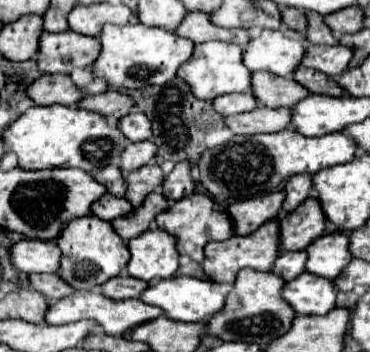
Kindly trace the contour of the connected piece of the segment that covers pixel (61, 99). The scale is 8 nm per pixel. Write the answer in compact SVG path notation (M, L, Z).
M60 74L40 76L30 86L26 86L24 92L36 106L52 106L52 104L74 106L84 98L82 92L76 88L76 84L70 80L70 76Z

